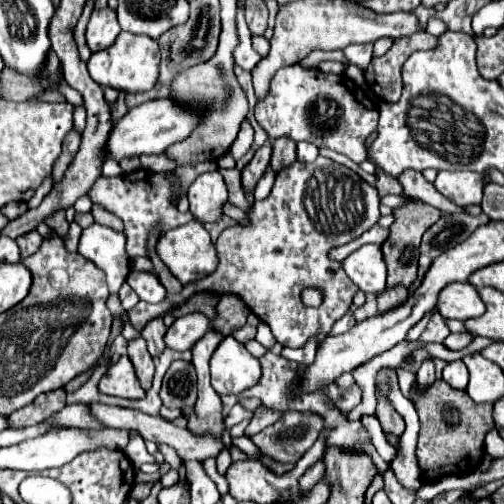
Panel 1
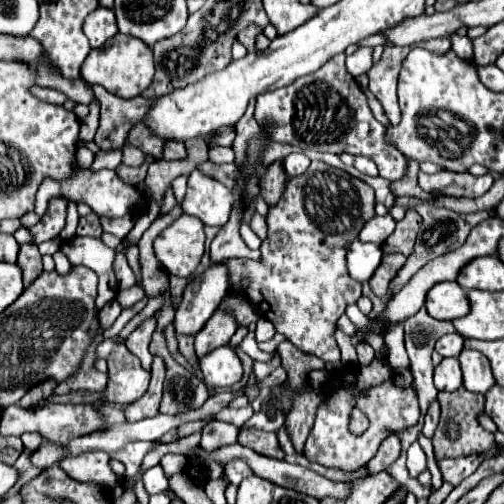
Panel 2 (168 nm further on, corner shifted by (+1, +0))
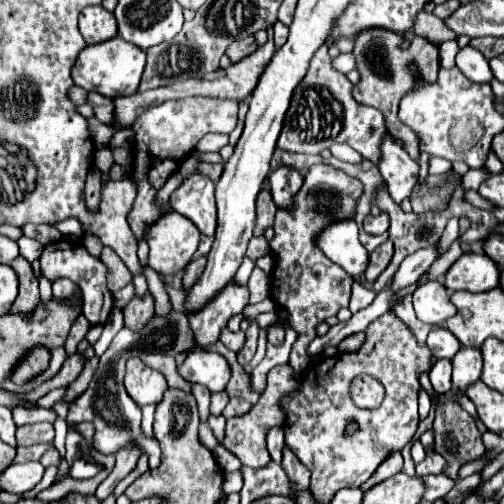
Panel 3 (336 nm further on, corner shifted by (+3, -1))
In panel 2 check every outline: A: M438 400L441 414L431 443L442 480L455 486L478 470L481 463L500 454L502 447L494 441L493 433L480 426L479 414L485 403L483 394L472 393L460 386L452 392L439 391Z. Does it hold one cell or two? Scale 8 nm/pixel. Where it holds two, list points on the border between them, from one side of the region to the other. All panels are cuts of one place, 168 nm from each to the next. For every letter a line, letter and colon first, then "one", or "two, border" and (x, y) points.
A: two, border (496, 444), (479, 453), (436, 459)

